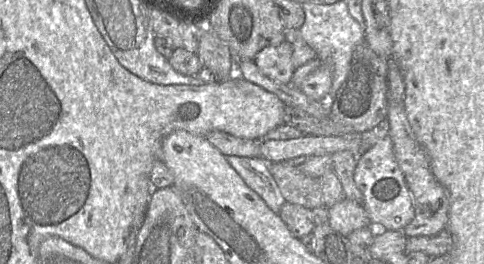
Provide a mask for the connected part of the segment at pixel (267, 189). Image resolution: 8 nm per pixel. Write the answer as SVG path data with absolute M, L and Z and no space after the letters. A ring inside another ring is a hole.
M225 157L245 184L256 192L274 213L278 214L285 200L269 171L269 166L273 162L261 157Z

